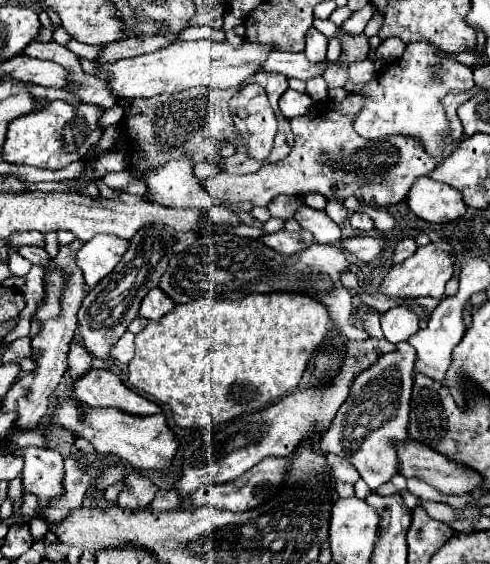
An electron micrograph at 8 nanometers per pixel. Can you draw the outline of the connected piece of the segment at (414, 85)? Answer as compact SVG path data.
M412 43L406 47L404 55L394 61L390 73L378 73L366 87L364 87L364 109L354 121L356 133L366 139L380 139L388 135L410 135L420 139L420 143L442 161L458 141L446 143L444 149L440 145L448 137L448 119L440 99L448 91L466 91L474 87L472 71L466 65L460 65L448 57L438 57L434 53L434 45L428 43Z

